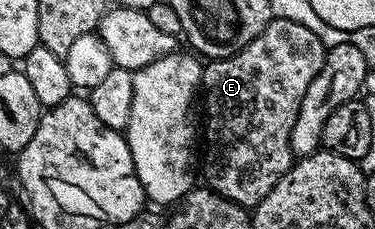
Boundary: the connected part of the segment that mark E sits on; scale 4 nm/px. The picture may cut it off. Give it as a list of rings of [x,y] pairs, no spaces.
[[[273,19],[267,27],[262,31],[262,35],[258,35],[250,43],[246,43],[246,47],[239,49],[234,55],[212,59],[203,66],[202,69],[202,105],[204,101],[204,113],[208,118],[202,121],[202,141],[208,146],[204,149],[204,177],[207,188],[216,193],[220,197],[225,197],[228,201],[238,203],[242,208],[252,211],[256,206],[262,203],[262,199],[266,199],[266,195],[270,195],[270,191],[274,191],[274,183],[278,183],[278,179],[282,179],[282,175],[286,175],[286,171],[292,168],[294,164],[294,154],[292,152],[292,132],[294,131],[294,123],[298,119],[298,111],[302,107],[302,99],[306,95],[306,87],[310,87],[310,83],[314,83],[314,75],[318,75],[318,71],[322,71],[326,60],[326,48],[322,40],[318,39],[312,31],[307,27],[302,27],[299,23],[292,23],[287,19]]]

